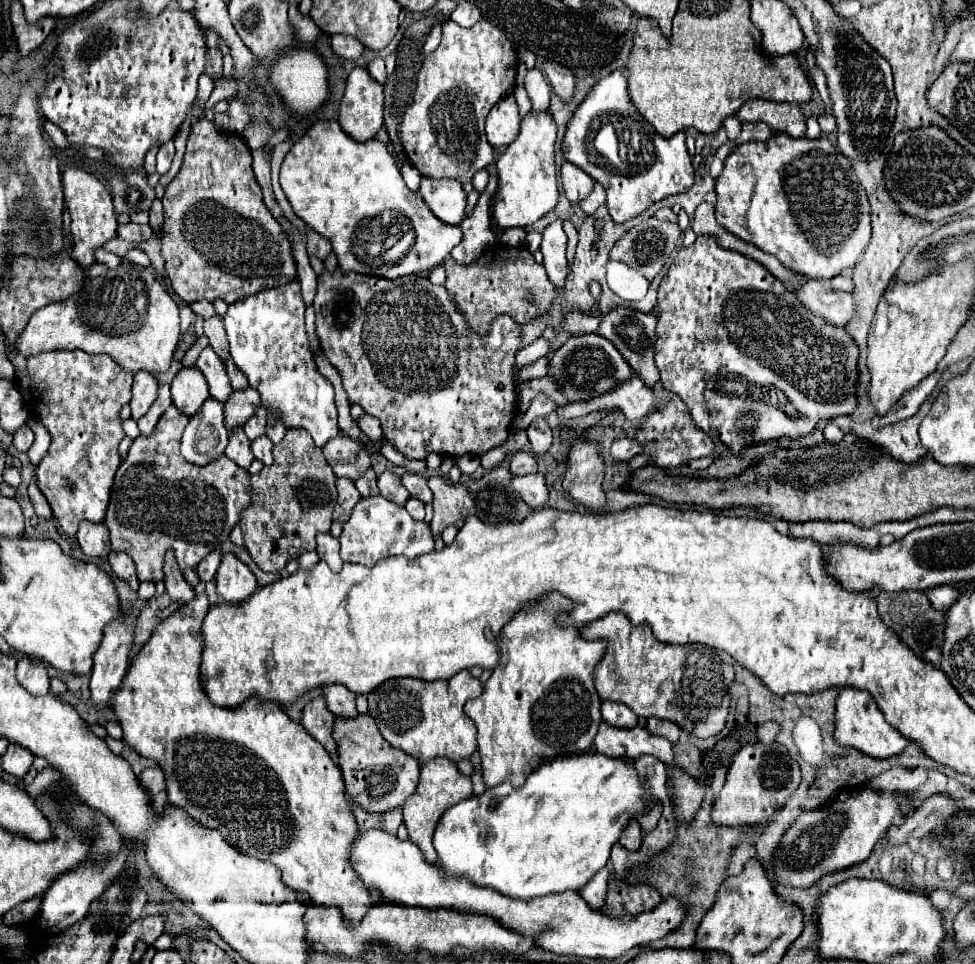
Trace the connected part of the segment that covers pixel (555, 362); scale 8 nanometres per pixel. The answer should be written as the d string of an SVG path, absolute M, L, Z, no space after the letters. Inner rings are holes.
M582 334L582 336L572 336L560 350L556 350L556 354L550 360L548 374L554 376L554 380L564 390L566 398L570 402L576 402L610 392L616 384L630 378L632 370L622 362L622 354L614 348L612 342L608 342L598 334Z

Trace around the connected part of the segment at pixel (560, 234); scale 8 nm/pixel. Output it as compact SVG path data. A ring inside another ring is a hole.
M562 220L552 222L542 232L542 246L544 254L544 268L550 282L556 286L558 292L564 290L564 282L568 276L568 262L566 262L566 234L562 230Z

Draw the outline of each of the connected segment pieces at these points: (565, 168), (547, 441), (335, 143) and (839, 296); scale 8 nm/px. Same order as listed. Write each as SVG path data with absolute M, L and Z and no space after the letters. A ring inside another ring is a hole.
M572 162L562 164L562 184L564 184L566 198L572 204L582 202L594 190L594 180Z
M544 418L532 420L526 432L528 432L528 440L530 440L530 444L532 444L534 454L542 456L542 454L546 454L546 452L550 450L550 446L552 446L552 430L550 430L550 426L546 424Z
M320 120L312 124L306 134L290 148L280 168L280 186L292 206L292 212L314 232L322 234L330 240L334 254L338 256L340 270L358 272L368 276L382 276L388 280L396 280L408 274L430 272L434 266L442 264L450 250L462 240L460 224L450 226L440 222L418 192L410 192L404 184L404 178L396 166L396 160L388 152L384 142L368 140L356 142L352 140L336 120ZM404 232L414 232L414 244L406 250L406 264L380 264L378 258L386 250L384 242L390 236L402 236Z
M806 280L796 296L812 310L828 318L836 326L848 324L856 316L856 302L852 294L830 288L830 280Z

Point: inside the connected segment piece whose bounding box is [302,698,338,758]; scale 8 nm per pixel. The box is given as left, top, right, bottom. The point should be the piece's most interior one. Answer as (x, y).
(317, 719)

